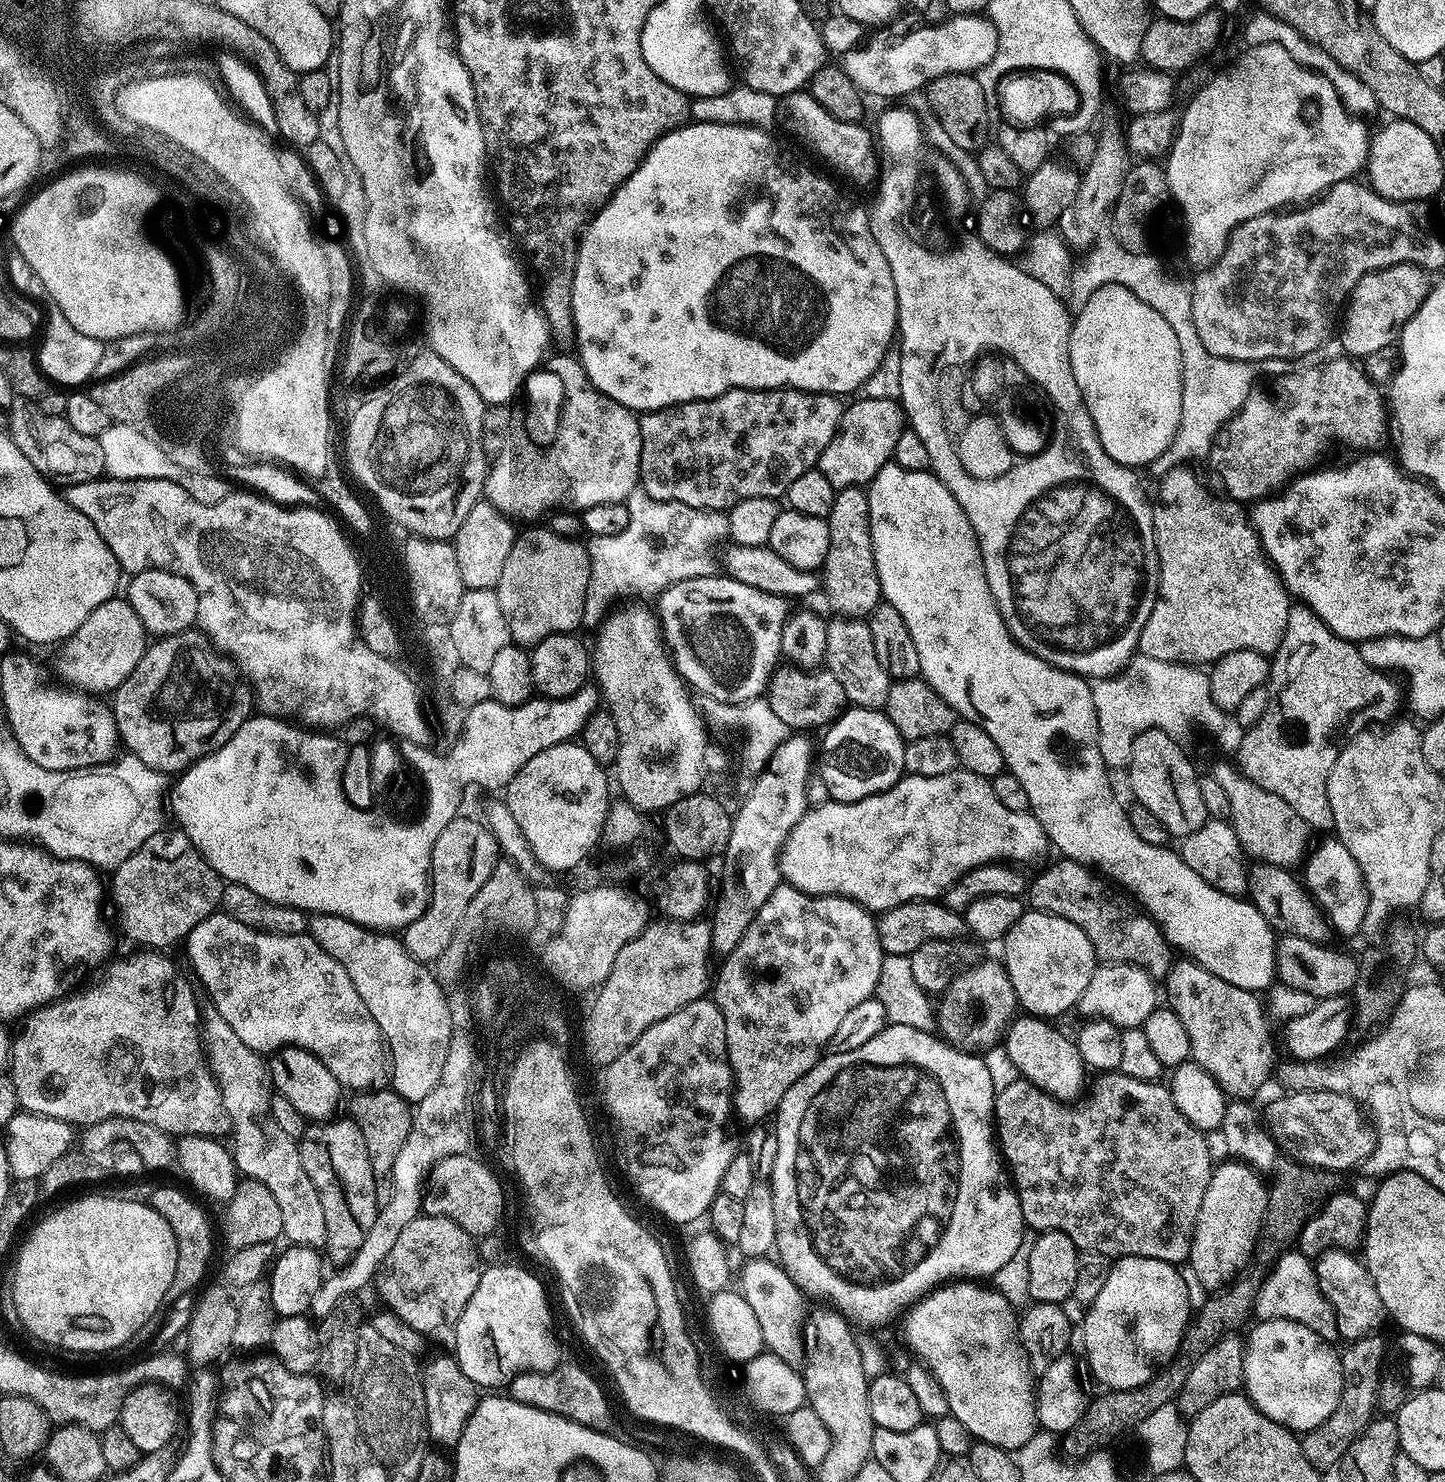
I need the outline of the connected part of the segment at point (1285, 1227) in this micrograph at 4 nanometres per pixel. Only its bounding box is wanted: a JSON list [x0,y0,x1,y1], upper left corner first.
[1254,1154,1342,1266]

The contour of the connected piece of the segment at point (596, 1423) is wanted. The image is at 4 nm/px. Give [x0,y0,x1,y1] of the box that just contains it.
[506,1362,612,1433]

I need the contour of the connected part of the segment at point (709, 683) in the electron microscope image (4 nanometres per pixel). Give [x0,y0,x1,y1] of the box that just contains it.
[655,574,790,704]

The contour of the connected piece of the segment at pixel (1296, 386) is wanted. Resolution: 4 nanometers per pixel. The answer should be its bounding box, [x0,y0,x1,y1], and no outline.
[1206,358,1386,502]

